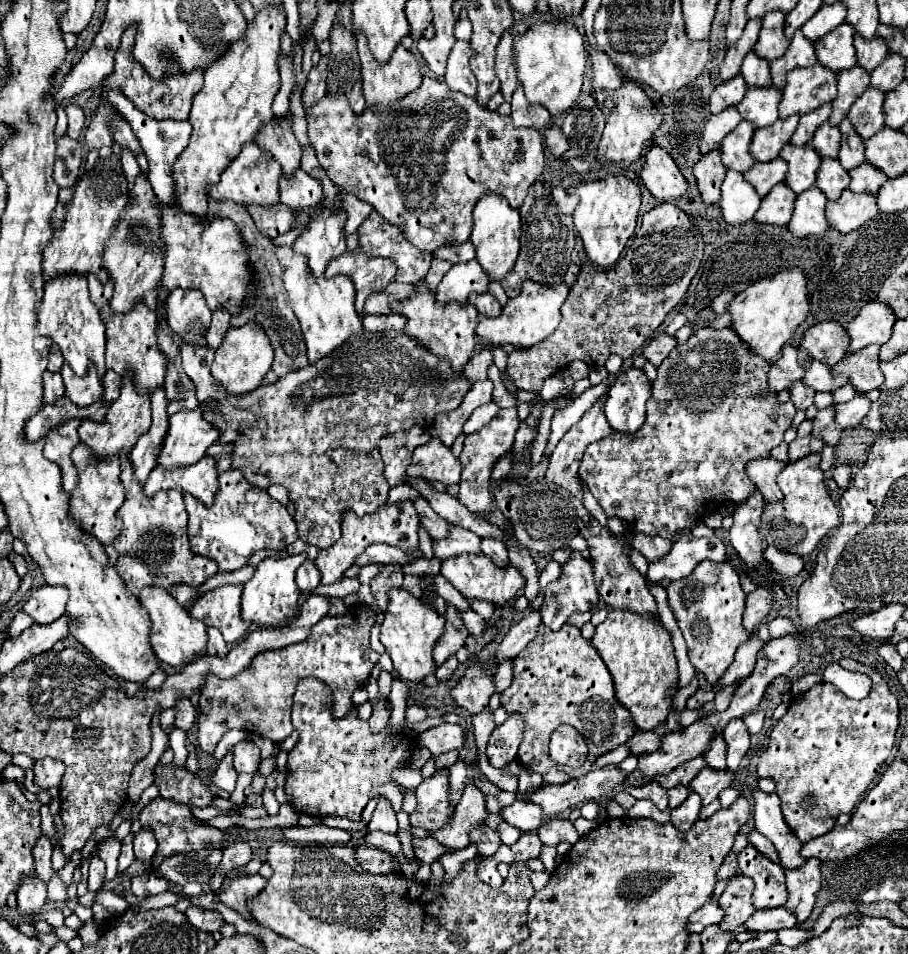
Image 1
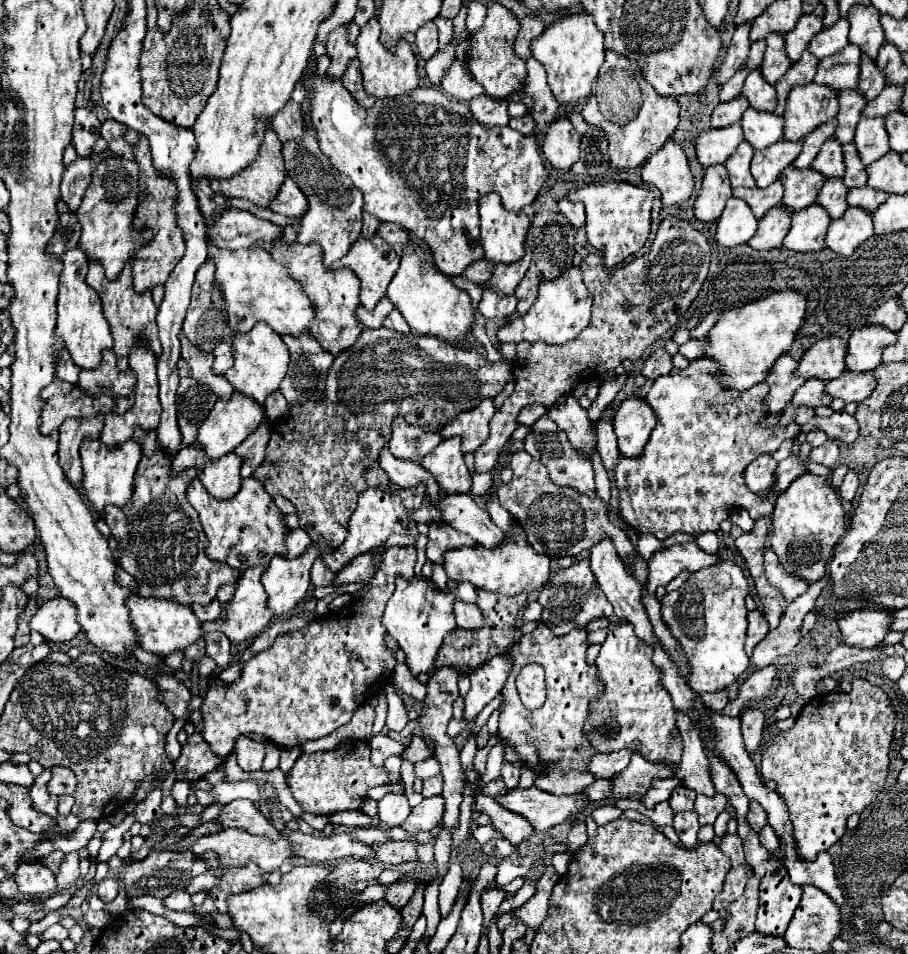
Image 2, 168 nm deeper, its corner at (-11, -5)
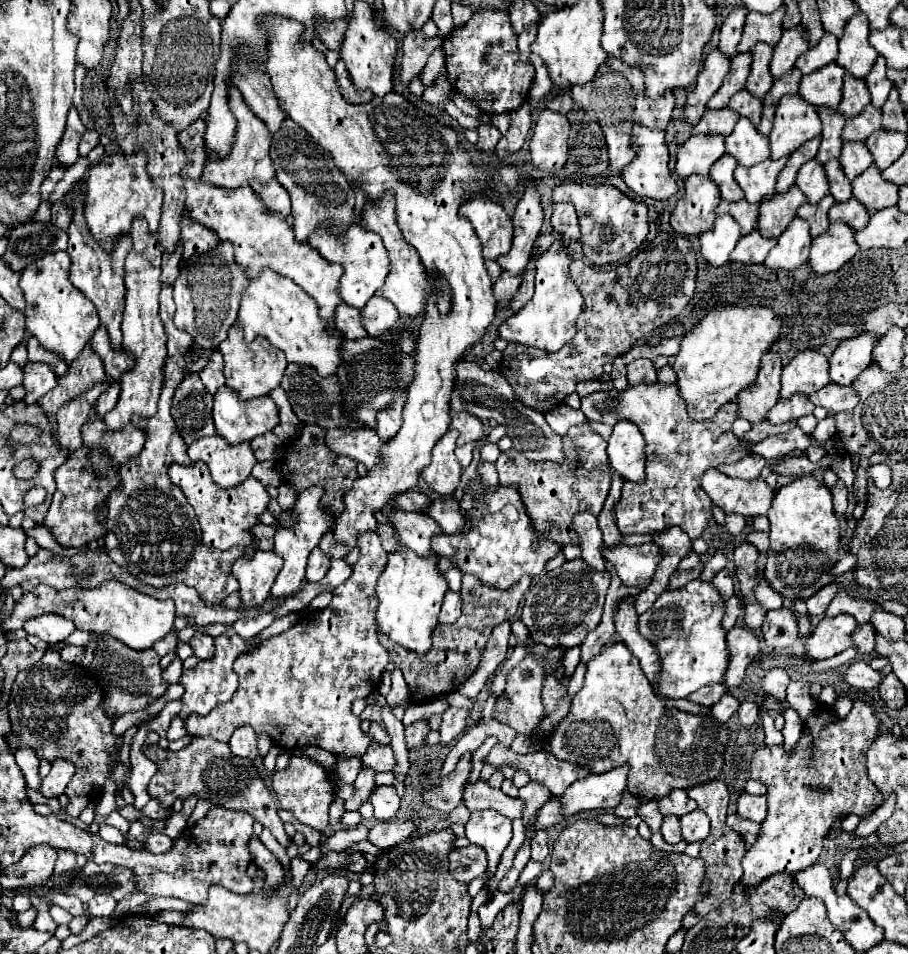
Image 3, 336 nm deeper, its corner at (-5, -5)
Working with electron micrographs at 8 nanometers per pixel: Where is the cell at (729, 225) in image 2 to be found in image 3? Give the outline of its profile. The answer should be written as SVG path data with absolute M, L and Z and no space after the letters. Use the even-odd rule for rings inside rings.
M721 215L715 219L713 229L701 233L699 237L699 249L703 259L713 265L721 267L729 261L731 251L735 249L741 233L735 219L729 219L729 215Z

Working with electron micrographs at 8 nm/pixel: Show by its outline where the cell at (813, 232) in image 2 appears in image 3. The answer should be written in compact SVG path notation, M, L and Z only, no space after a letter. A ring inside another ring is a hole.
M793 219L789 227L779 235L777 245L765 259L765 267L773 271L795 271L809 259L809 227L805 221Z

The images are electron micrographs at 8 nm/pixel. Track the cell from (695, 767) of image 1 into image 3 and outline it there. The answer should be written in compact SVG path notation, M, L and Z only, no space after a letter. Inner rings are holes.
M625 791L623 793L623 799L621 799L621 803L613 809L613 815L615 817L619 817L619 819L629 819L629 817L635 817L635 811L637 811L637 799L633 799L631 795L629 795L629 791Z

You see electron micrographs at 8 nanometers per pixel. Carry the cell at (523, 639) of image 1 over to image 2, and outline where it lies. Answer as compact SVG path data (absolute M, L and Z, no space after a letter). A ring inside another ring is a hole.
M497 655L469 675L471 689L465 695L465 719L479 715L481 709L501 693L511 669L513 669L513 657Z

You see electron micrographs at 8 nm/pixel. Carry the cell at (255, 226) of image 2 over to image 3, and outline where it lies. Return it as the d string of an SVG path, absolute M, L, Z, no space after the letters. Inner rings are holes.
M183 217L181 219L179 245L181 245L183 259L189 259L193 255L199 255L199 253L205 253L205 251L217 247L219 239L207 227L201 227L199 223L193 223L193 219L189 219L189 217Z

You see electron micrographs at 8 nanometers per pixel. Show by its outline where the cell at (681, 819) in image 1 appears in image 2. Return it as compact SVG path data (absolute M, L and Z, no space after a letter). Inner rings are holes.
M689 811L689 813L675 813L675 821L673 827L679 835L679 841L685 847L693 847L697 843L697 833L699 833L699 815L697 811Z

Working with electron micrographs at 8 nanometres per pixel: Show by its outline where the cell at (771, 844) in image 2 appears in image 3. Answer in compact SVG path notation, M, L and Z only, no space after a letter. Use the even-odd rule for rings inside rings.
M737 817L737 821L735 821L735 831L743 837L743 841L745 841L747 845L753 845L753 843L757 841L757 835L759 835L759 823L753 823L753 821L749 821L749 819Z

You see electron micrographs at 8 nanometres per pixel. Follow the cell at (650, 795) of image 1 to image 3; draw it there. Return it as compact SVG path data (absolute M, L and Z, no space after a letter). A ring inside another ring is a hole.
M641 803L641 805L637 807L637 815L641 817L643 823L649 825L651 833L657 833L657 831L661 829L663 817L661 817L661 813L659 813L659 809L657 809L657 803Z

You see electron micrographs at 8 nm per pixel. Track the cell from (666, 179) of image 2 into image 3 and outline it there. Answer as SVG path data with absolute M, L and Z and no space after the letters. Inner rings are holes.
M635 125L631 135L631 147L635 151L635 157L621 171L621 177L627 183L627 187L641 197L651 197L651 199L673 197L677 193L677 183L669 171L669 151L665 145L665 133L659 129L647 129L643 125Z

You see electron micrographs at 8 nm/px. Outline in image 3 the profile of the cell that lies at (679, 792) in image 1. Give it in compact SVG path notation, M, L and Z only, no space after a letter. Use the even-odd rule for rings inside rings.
M673 789L665 799L659 799L659 811L663 817L665 815L683 817L695 809L697 809L697 805L687 797L687 793L683 789Z

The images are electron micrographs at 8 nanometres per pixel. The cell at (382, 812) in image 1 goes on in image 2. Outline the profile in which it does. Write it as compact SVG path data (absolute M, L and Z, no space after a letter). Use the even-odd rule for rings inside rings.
M387 793L379 799L379 817L387 827L401 827L401 823L409 817L407 797L401 793Z

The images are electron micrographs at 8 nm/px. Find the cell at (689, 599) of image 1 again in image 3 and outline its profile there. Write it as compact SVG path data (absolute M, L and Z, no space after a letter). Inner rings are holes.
M699 579L687 583L683 589L677 591L665 591L651 609L647 609L637 623L639 633L655 645L661 661L661 673L659 673L659 687L653 685L653 691L661 697L667 699L685 699L689 693L711 685L711 683L721 683L725 675L725 665L727 665L727 641L725 641L725 631L721 627L721 617L723 617L723 599L719 593L713 589L711 583L703 583Z

